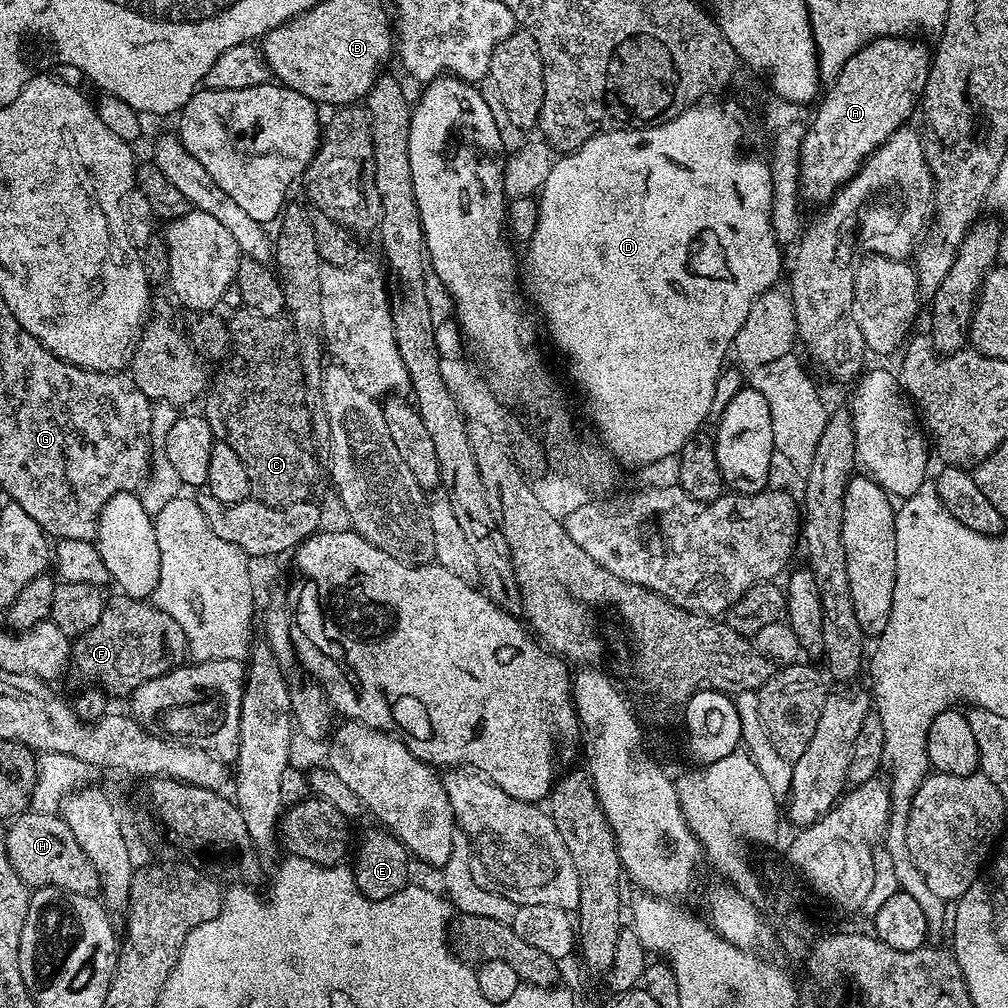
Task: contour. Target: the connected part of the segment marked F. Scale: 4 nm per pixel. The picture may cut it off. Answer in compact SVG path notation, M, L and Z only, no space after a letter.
M116 594L116 597L109 599L102 610L102 618L94 622L90 630L86 630L80 636L75 637L72 644L72 654L70 657L71 667L76 667L76 672L80 676L85 676L88 682L99 686L109 697L124 696L131 697L132 691L142 682L158 678L164 672L169 671L188 652L186 634L182 634L182 626L170 618L162 610L158 610L155 604L148 600L139 600L133 596Z

